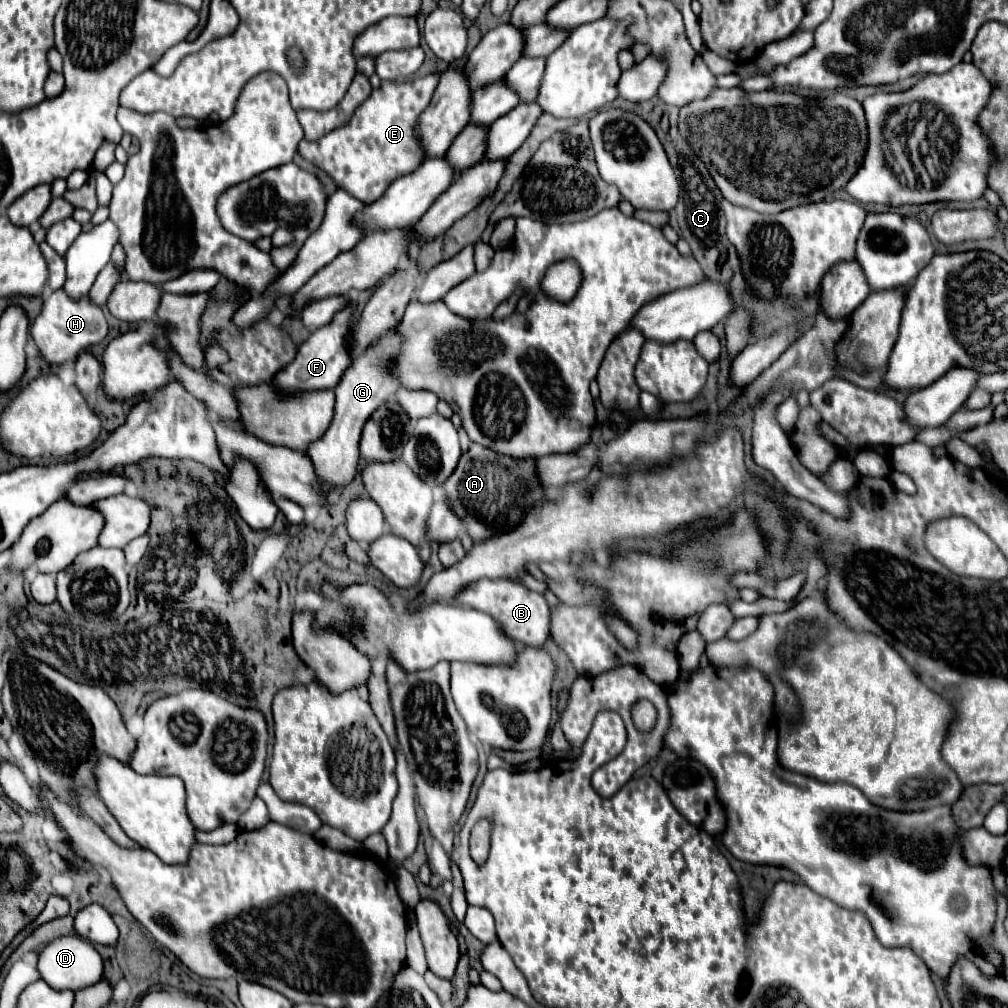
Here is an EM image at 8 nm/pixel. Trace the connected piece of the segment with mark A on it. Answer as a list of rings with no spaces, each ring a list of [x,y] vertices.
[[[474,444],[460,458],[458,468],[446,480],[444,490],[450,508],[466,524],[466,530],[470,530],[474,542],[498,536],[516,526],[526,508],[546,498],[544,490],[538,484],[534,460],[522,460],[520,464],[514,462],[514,458],[502,458],[502,454],[494,454],[492,450],[486,450],[478,444]]]

